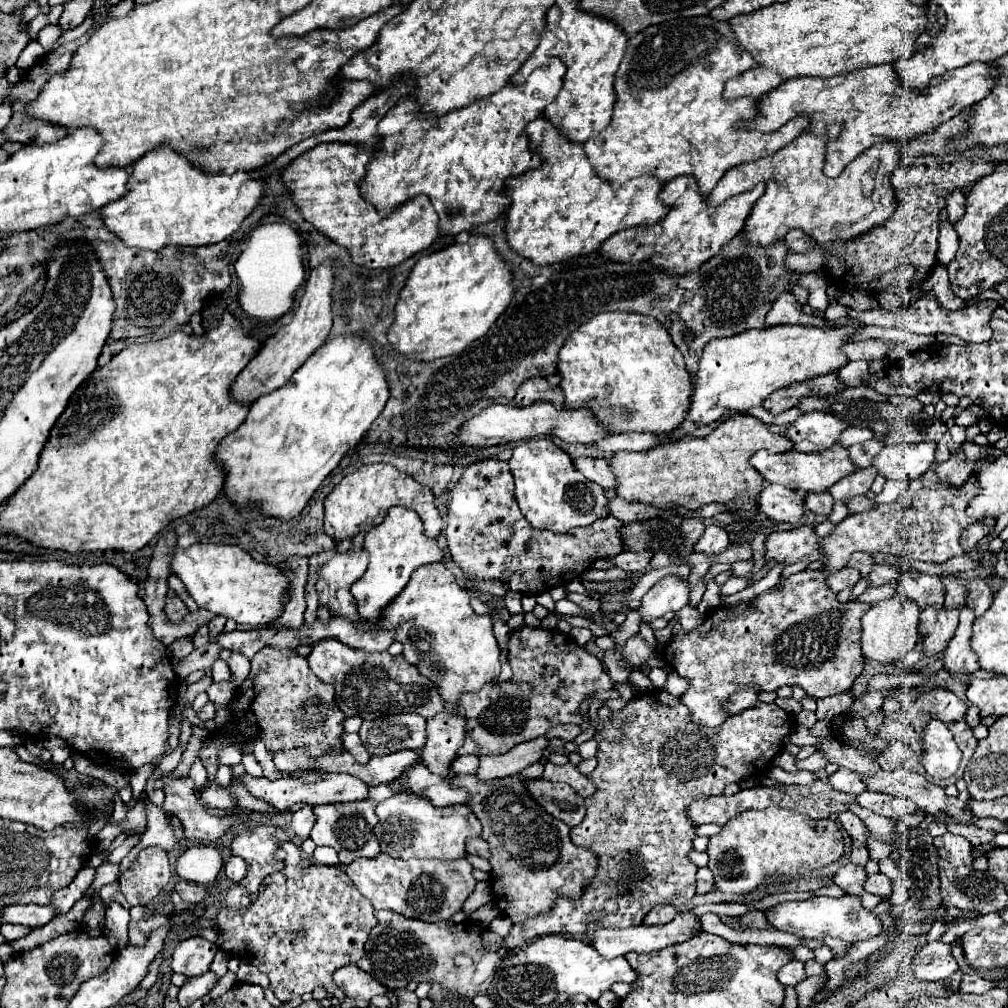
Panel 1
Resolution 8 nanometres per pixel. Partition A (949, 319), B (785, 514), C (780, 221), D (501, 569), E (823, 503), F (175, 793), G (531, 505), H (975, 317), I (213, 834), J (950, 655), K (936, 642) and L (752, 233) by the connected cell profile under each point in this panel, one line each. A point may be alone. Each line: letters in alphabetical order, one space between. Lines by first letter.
A H
B
C L
D
E
F I
G
J
K

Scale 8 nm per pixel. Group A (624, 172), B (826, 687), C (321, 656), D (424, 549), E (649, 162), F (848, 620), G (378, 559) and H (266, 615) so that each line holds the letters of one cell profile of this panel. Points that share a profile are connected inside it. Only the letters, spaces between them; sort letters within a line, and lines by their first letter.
A E
B F
C
D G
H

